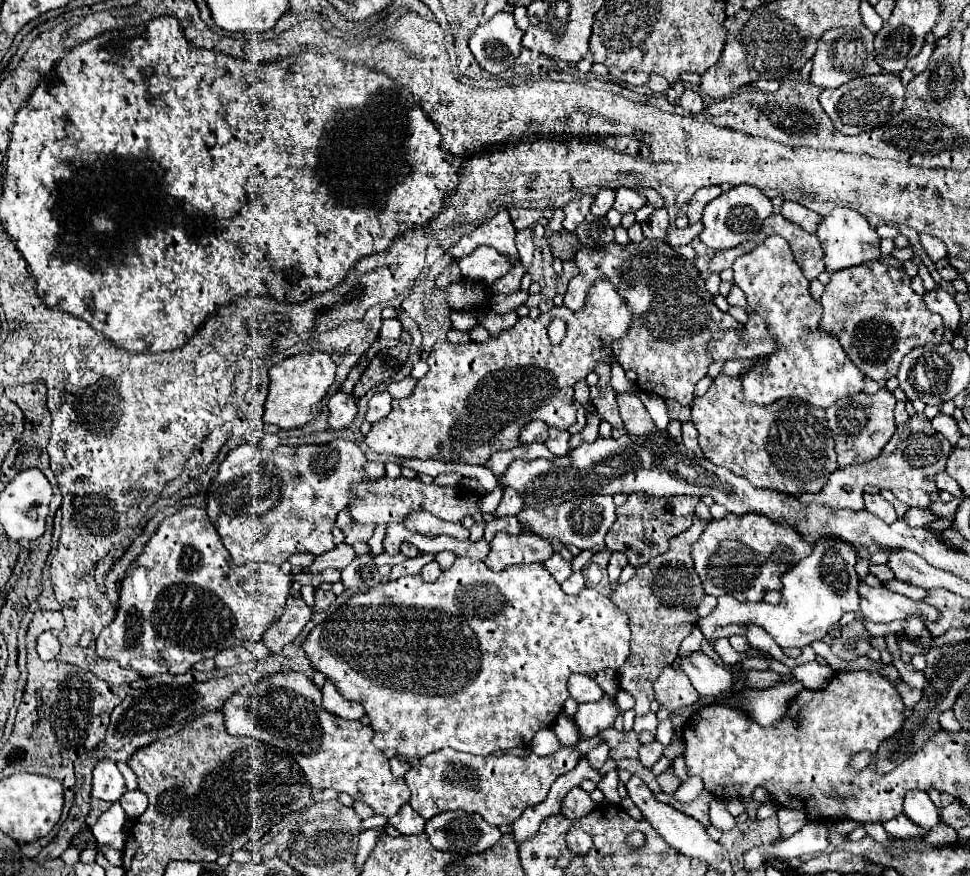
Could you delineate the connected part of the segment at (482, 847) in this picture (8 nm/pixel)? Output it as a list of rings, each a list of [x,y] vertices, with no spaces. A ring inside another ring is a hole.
[[[447,811],[435,815],[425,823],[425,833],[429,843],[439,851],[459,853],[483,853],[499,843],[503,833],[499,827],[487,823],[477,813]]]

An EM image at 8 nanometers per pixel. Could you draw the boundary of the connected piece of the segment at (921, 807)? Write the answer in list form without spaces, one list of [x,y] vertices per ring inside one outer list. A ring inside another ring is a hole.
[[[909,791],[905,795],[903,813],[917,825],[931,829],[939,823],[939,809],[929,799],[927,791]]]

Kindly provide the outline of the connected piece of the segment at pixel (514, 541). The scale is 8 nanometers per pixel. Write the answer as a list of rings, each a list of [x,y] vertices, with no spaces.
[[[497,533],[497,537],[491,541],[491,553],[485,563],[493,571],[503,571],[511,565],[543,563],[547,557],[551,557],[551,553],[555,553],[553,545],[541,537],[535,537],[535,533]]]

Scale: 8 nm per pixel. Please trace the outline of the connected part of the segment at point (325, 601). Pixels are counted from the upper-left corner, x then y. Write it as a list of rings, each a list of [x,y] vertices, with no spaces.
[[[323,589],[315,591],[315,611],[325,611],[333,601],[335,601],[333,591],[323,591]]]

